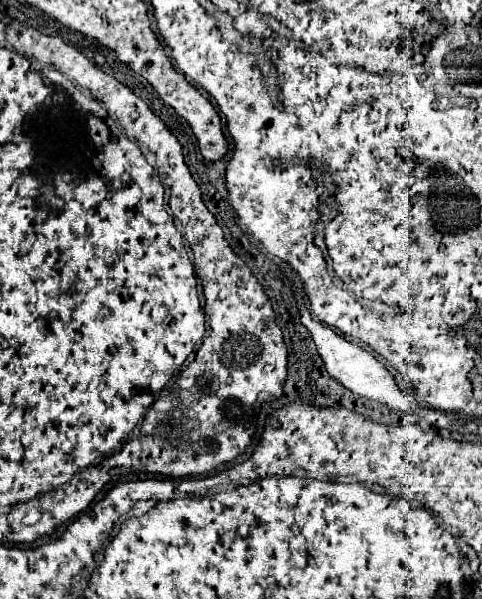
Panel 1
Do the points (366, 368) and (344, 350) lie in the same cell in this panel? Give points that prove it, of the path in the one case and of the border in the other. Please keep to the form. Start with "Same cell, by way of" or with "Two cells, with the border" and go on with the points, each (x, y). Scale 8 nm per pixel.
Same cell, by way of (353, 364)

